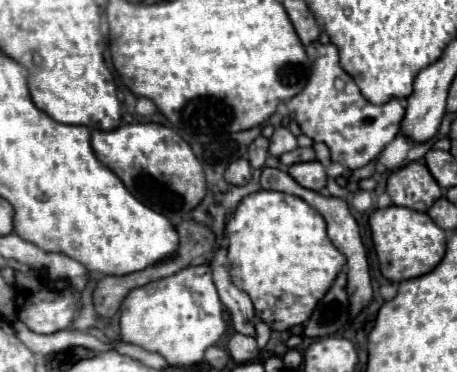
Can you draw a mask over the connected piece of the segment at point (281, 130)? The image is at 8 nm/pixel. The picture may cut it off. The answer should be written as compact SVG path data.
M278 127L274 131L274 135L270 137L270 155L282 155L288 151L294 151L298 147L296 137L292 135L292 131L288 127Z

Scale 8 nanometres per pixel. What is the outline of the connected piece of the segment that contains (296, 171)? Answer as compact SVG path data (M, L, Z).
M308 161L308 163L294 163L288 167L288 175L302 187L320 191L326 185L326 171L318 161Z

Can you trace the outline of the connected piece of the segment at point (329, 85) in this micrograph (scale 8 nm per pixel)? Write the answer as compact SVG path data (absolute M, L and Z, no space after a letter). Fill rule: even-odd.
M316 41L308 47L308 55L312 61L312 73L304 91L286 103L290 117L300 123L302 133L306 133L310 139L328 145L334 163L342 163L348 169L368 165L400 133L406 109L398 99L392 99L384 105L374 105L364 99L360 87L356 87L354 79L340 67L338 49L332 43L322 45ZM336 79L342 79L346 83L342 91L336 89Z

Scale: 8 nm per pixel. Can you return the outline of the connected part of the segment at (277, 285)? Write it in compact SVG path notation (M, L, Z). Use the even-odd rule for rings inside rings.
M280 191L246 195L226 221L224 235L232 283L250 295L258 319L274 331L304 325L346 263L328 239L324 217L304 199Z

